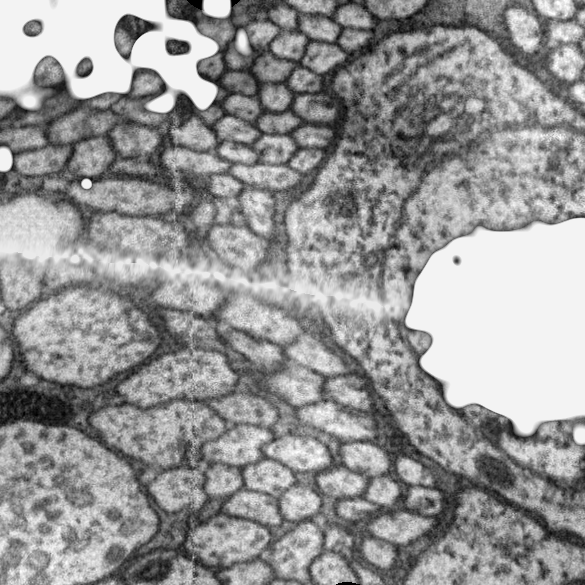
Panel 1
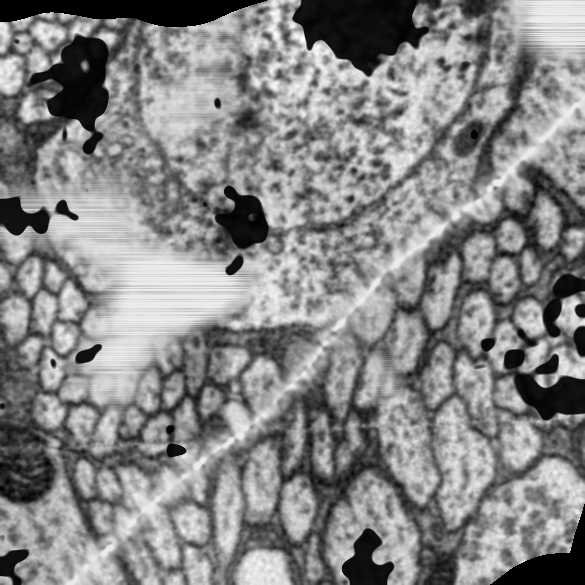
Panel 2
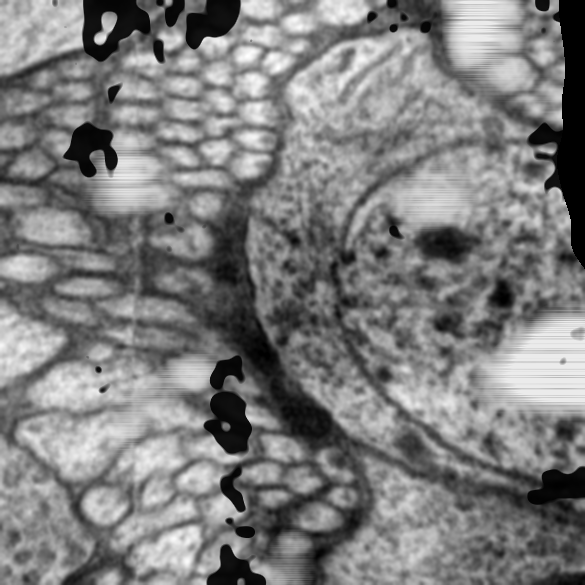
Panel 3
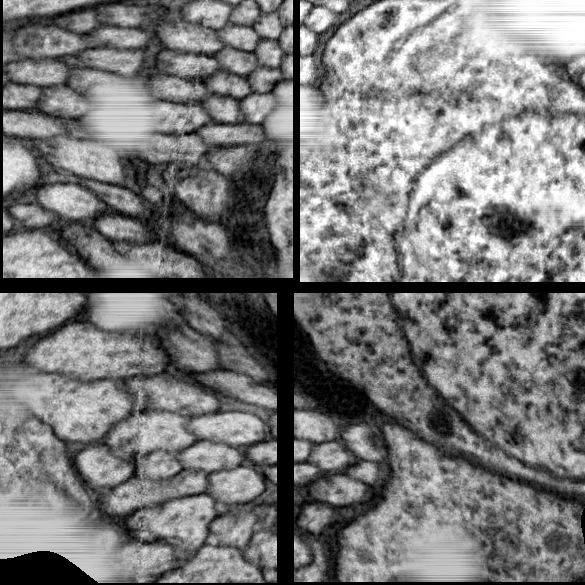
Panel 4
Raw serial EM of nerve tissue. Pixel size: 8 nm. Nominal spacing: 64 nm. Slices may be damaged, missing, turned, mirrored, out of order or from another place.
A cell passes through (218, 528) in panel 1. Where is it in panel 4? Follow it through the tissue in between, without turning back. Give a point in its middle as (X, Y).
(182, 521)

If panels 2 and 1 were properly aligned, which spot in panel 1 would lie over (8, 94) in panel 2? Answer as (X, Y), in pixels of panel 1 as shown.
(530, 1)

